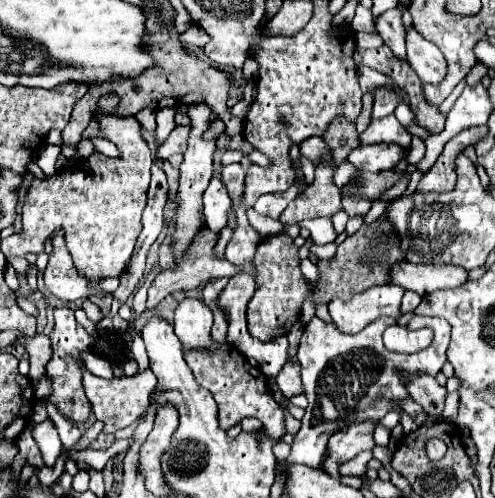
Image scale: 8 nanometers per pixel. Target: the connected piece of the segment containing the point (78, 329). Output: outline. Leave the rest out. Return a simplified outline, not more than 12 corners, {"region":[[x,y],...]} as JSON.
{"region":[[55,307],[49,401],[73,423],[91,415],[83,351],[125,357],[119,339],[91,335],[73,309]]}

